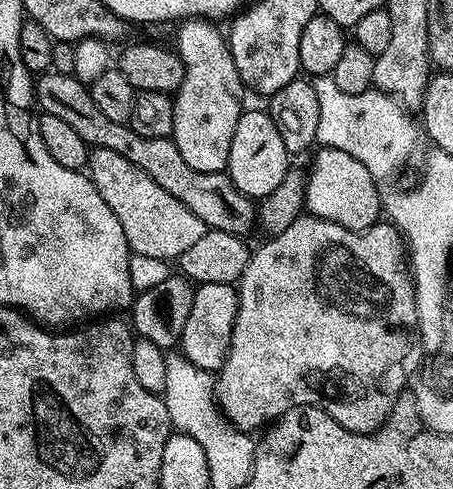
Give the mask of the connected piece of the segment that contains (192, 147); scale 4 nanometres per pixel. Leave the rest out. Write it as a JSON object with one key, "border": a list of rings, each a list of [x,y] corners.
{"border":[[[189,19],[182,24],[179,31],[179,47],[177,54],[183,62],[183,80],[179,90],[174,92],[173,129],[170,138],[175,140],[177,153],[181,158],[201,173],[226,172],[229,161],[229,145],[233,145],[233,133],[237,129],[237,121],[241,114],[239,99],[235,95],[244,94],[245,88],[237,73],[237,65],[233,65],[231,44],[226,38],[219,36],[219,31],[212,22],[204,19]]]}

